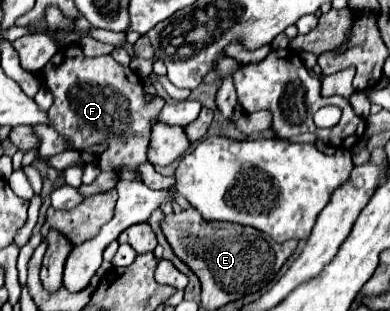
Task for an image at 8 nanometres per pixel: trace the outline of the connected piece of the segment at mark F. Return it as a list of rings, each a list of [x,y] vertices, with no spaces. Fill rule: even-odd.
[[[80,45],[58,49],[40,73],[44,73],[44,83],[54,95],[54,103],[48,109],[48,117],[52,117],[50,123],[68,139],[68,149],[86,151],[94,145],[106,145],[98,155],[100,169],[116,175],[130,171],[134,181],[140,181],[138,167],[148,161],[152,125],[164,107],[164,99],[154,97],[148,101],[142,79],[130,67],[114,61],[112,55],[86,57]],[[102,135],[104,139],[96,139]]]

